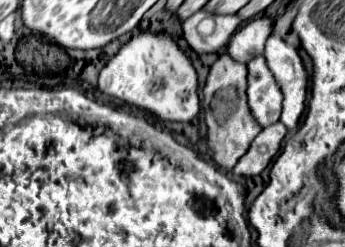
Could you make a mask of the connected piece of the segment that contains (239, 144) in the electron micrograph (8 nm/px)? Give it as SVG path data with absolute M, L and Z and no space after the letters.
M222 54L210 68L210 74L206 78L206 84L202 88L202 110L204 110L204 122L208 126L208 136L206 136L206 146L210 150L212 162L230 172L234 164L244 156L244 152L250 148L250 140L258 136L262 130L254 120L252 112L246 102L246 64L236 64L230 56Z

